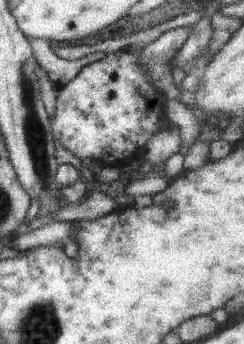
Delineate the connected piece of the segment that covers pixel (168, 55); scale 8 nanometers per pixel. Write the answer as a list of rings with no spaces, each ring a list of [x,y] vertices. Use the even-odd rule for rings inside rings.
[[[181,26],[162,34],[158,40],[139,50],[141,65],[151,76],[151,83],[166,98],[182,101],[182,95],[172,78],[172,62],[178,49],[187,41],[189,30]]]

